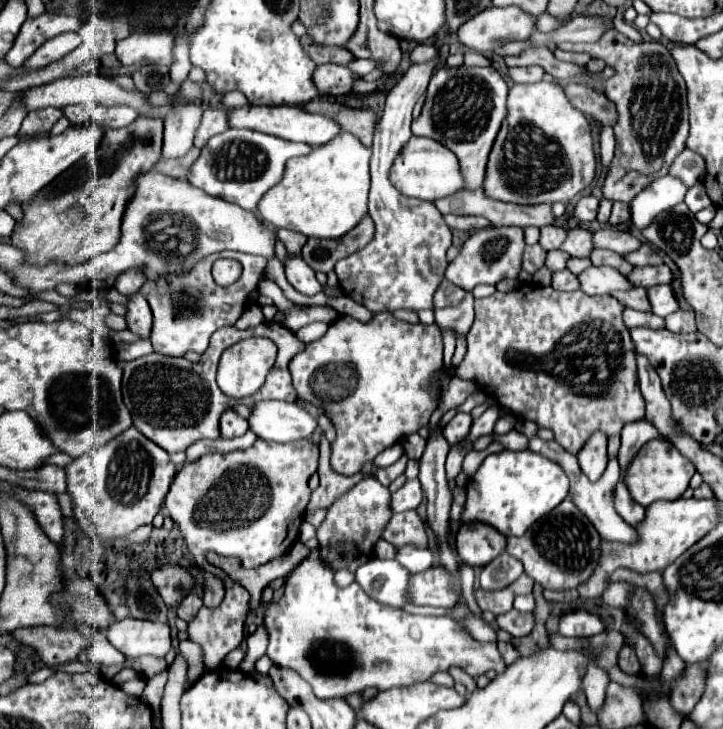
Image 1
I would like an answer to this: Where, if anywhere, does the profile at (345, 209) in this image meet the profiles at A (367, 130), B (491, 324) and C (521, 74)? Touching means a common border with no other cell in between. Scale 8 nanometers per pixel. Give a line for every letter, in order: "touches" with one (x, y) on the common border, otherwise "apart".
A: touches (357, 137)
B: apart
C: apart

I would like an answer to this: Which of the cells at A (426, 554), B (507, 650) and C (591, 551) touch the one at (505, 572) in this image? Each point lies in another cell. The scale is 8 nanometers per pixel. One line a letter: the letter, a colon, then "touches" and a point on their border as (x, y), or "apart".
A: apart
B: apart
C: touches (517, 559)

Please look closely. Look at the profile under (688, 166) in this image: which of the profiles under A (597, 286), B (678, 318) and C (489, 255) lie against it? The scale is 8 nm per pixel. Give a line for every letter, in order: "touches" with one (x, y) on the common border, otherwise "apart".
A: apart
B: apart
C: apart

